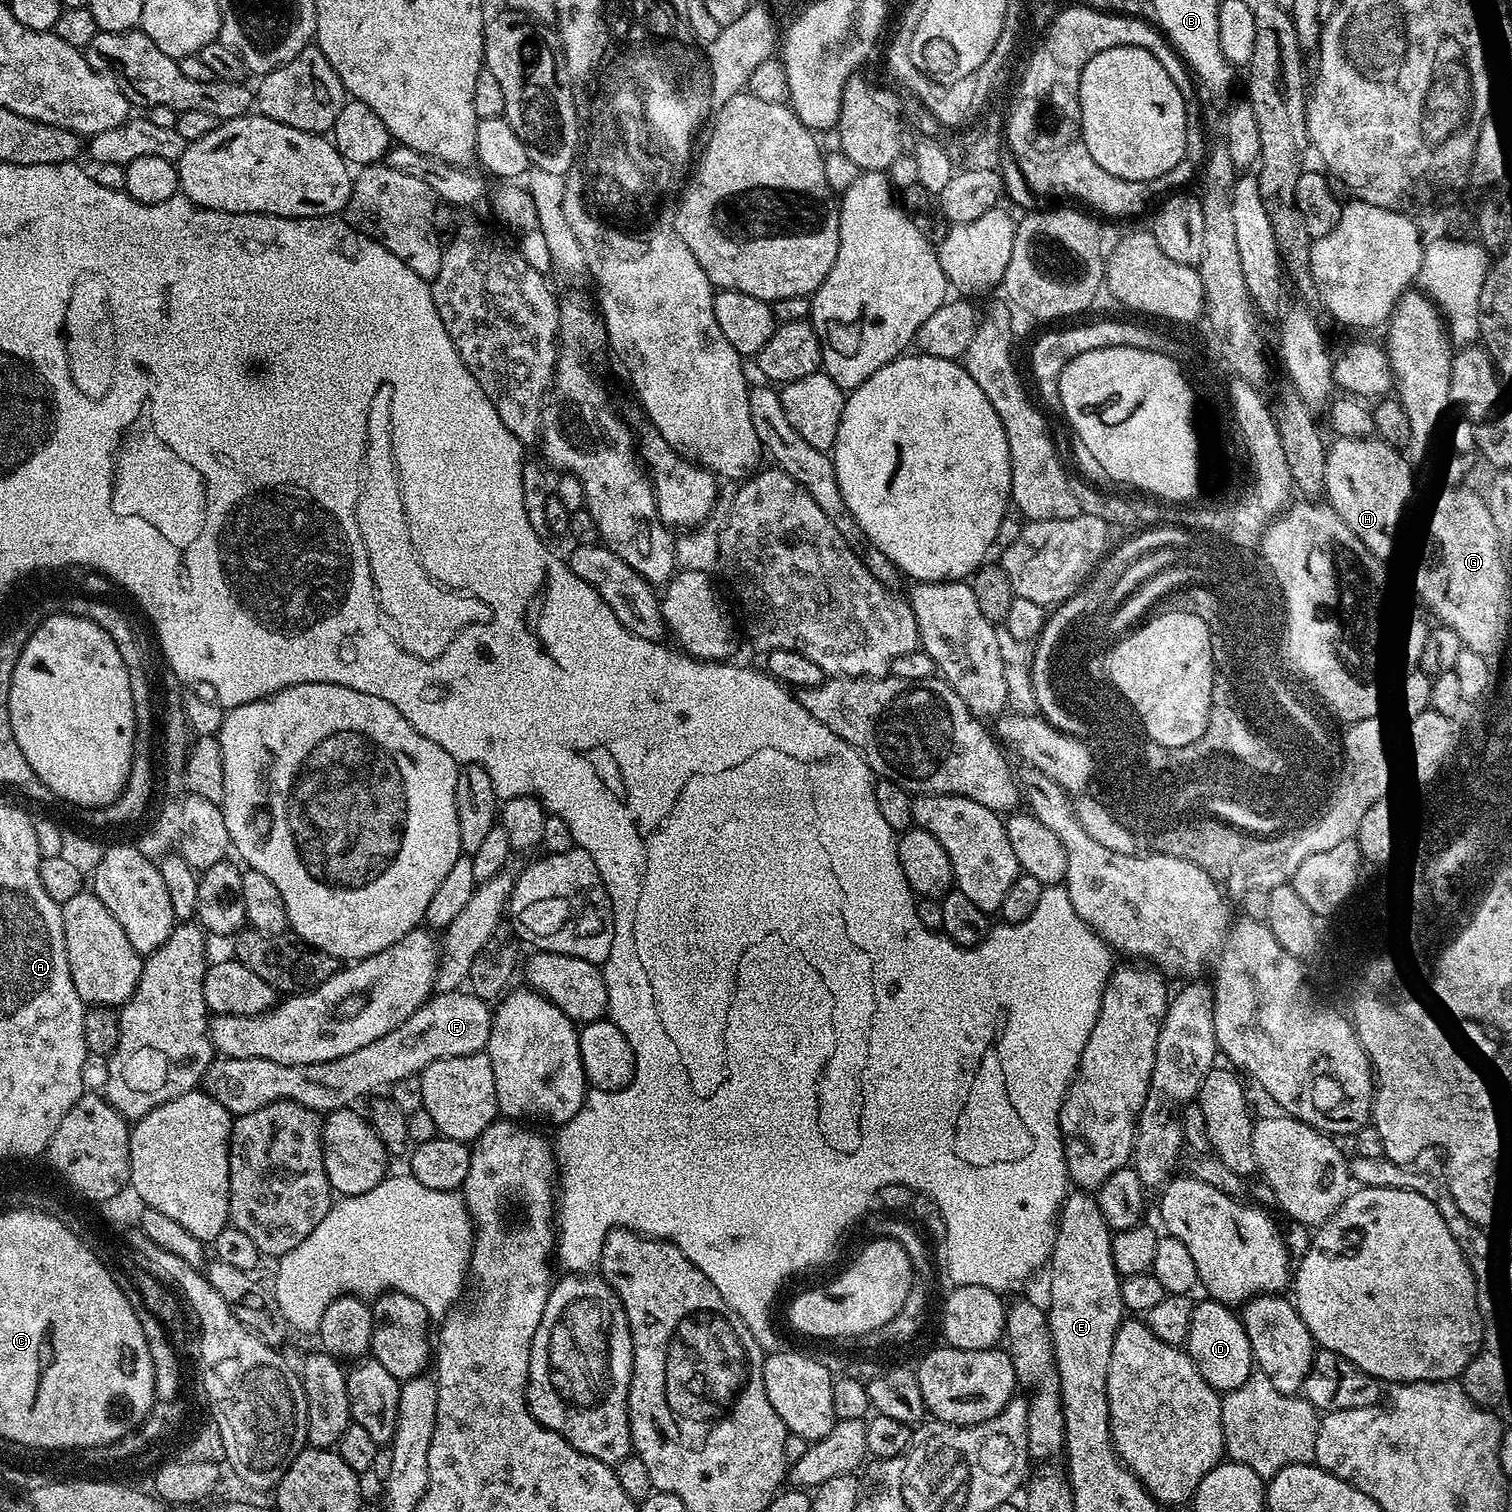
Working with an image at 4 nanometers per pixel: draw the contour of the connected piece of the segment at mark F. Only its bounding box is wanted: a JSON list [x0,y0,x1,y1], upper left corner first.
[201,990,492,1117]

